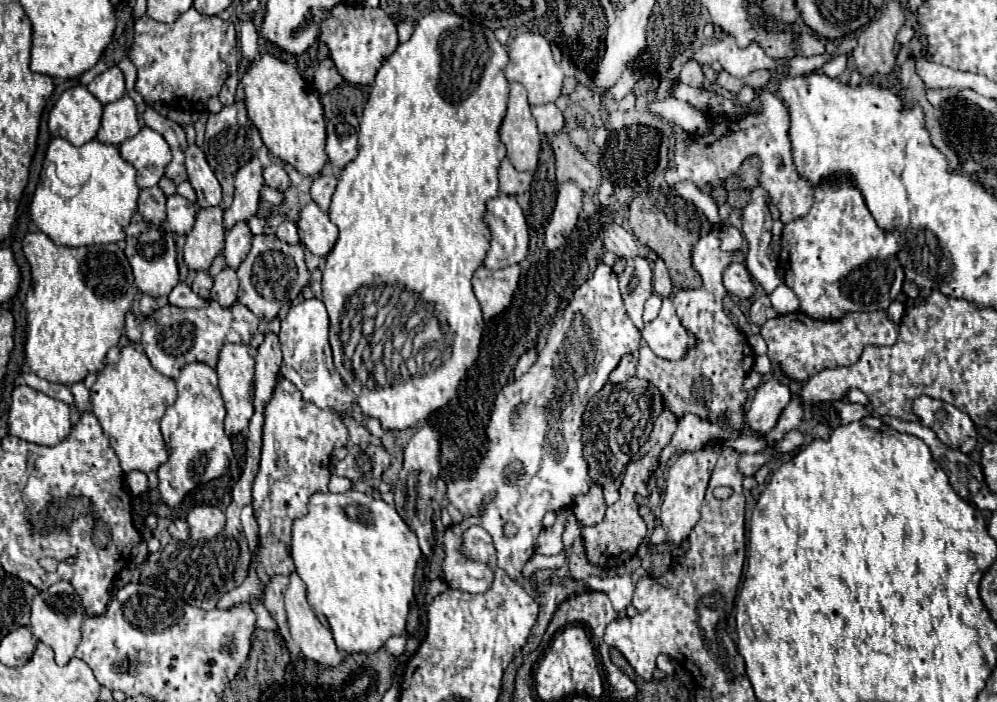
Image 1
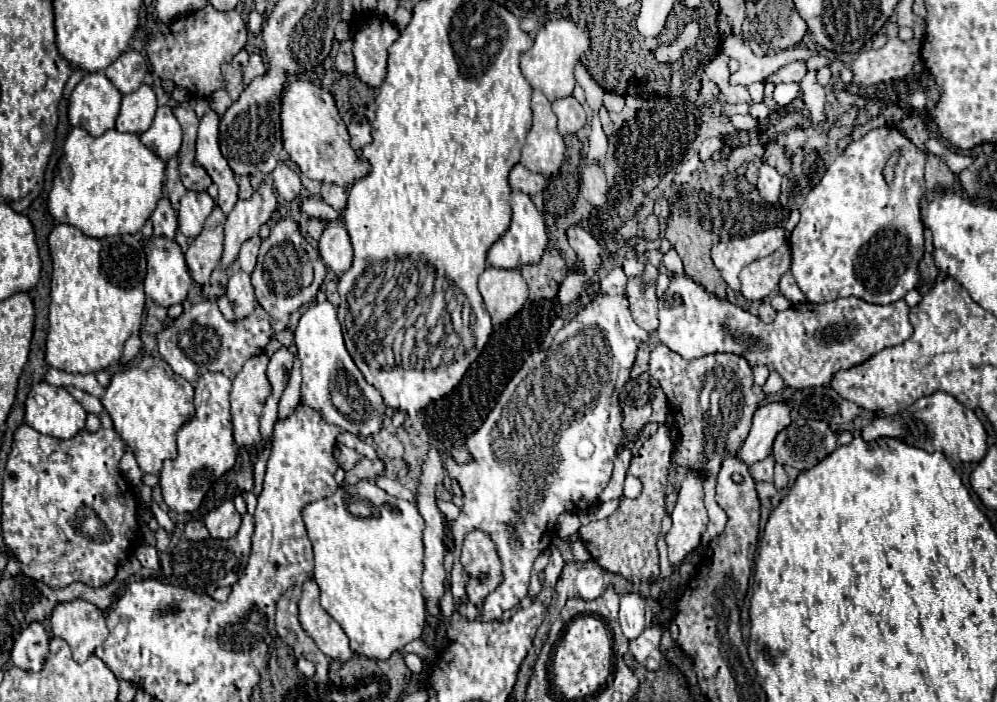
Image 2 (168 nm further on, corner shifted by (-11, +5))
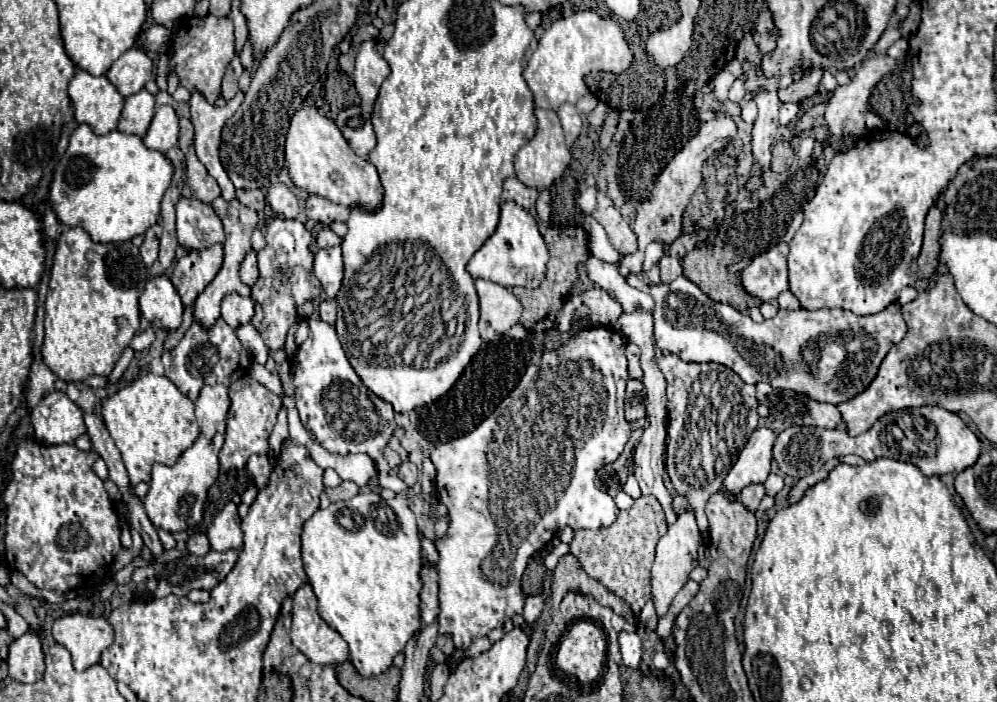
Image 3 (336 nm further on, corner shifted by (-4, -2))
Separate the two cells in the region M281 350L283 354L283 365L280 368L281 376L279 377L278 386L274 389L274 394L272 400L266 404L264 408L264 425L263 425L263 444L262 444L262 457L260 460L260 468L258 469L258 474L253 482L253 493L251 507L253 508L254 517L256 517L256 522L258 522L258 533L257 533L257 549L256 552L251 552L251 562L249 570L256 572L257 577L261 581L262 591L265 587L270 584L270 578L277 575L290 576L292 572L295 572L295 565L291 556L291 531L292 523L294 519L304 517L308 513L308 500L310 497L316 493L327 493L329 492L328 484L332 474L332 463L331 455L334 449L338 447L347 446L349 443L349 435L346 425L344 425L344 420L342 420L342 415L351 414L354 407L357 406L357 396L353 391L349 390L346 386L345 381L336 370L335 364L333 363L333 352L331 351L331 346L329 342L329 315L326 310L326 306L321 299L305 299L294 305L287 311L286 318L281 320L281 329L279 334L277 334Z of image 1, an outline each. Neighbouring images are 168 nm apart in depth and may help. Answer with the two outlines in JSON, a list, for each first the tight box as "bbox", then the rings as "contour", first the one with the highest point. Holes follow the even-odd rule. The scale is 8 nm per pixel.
[{"bbox":[277,299,357,415],"contour":[[[305,299],[287,311],[286,318],[281,320],[281,329],[277,334],[283,354],[283,365],[280,368],[281,376],[295,385],[304,401],[309,401],[319,409],[329,409],[329,412],[338,415],[351,414],[357,406],[357,396],[349,390],[345,381],[336,370],[333,363],[333,352],[329,342],[329,315],[321,299]]]},{"bbox":[249,376,349,591],"contour":[[[282,376],[272,400],[264,408],[263,429],[262,457],[251,501],[258,522],[257,549],[251,552],[249,566],[250,571],[257,573],[262,591],[270,584],[271,577],[290,576],[295,572],[291,556],[292,523],[308,513],[308,500],[312,495],[329,492],[332,451],[349,443],[341,415],[304,401],[295,385]]]}]

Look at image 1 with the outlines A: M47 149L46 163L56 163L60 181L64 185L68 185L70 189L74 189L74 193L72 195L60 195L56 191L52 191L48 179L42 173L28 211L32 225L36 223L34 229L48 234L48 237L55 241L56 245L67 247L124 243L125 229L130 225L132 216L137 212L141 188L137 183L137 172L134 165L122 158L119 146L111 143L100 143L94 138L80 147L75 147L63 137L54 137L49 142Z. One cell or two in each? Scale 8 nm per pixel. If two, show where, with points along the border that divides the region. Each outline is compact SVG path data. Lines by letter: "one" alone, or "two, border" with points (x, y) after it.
A: one

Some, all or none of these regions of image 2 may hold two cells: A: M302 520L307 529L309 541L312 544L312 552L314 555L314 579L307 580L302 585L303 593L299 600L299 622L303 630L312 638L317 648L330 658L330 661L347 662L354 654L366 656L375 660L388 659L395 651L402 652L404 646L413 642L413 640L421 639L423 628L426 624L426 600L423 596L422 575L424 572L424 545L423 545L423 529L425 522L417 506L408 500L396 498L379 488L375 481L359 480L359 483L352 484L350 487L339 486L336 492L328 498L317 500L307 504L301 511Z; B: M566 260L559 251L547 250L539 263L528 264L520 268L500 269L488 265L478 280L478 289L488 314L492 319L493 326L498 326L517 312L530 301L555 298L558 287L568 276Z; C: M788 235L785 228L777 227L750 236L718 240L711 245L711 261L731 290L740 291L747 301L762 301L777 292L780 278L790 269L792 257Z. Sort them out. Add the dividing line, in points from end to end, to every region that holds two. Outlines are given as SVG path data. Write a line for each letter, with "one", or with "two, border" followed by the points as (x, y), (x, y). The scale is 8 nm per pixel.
A: two, border (314, 579), (318, 586), (320, 606), (343, 630), (349, 647), (354, 653)
B: two, border (519, 268), (527, 284), (527, 297), (529, 299)
C: two, border (786, 242), (783, 242), (768, 255), (746, 264), (740, 270), (738, 273), (740, 290)

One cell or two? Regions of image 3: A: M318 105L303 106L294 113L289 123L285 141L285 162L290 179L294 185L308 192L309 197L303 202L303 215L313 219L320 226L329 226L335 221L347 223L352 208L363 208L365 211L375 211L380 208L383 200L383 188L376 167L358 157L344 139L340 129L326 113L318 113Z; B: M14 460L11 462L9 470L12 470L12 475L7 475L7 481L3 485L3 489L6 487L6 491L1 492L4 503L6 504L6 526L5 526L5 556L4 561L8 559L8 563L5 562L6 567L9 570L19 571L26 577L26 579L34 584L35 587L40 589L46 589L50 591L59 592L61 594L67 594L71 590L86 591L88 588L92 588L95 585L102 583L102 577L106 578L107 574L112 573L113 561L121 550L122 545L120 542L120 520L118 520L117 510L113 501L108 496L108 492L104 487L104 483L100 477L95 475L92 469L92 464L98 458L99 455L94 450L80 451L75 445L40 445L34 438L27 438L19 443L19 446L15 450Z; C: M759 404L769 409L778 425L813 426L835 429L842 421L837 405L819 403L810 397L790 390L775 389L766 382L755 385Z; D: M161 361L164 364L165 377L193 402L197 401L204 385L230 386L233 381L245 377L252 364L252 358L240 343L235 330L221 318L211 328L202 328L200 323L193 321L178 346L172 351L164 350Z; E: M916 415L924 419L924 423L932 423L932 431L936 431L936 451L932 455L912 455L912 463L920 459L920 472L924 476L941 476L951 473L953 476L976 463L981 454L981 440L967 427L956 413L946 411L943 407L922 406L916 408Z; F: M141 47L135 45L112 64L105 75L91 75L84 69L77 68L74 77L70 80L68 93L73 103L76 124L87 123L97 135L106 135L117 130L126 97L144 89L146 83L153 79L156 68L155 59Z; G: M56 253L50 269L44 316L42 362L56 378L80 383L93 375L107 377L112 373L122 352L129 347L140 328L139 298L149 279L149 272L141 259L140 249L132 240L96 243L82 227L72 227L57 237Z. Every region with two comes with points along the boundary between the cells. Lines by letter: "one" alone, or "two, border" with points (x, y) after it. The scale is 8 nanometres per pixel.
A: two, border (309, 195), (322, 196), (337, 204), (343, 204), (350, 209)
B: one
C: one
D: one
E: one
F: two, border (105, 73), (105, 76), (124, 98)
G: one

